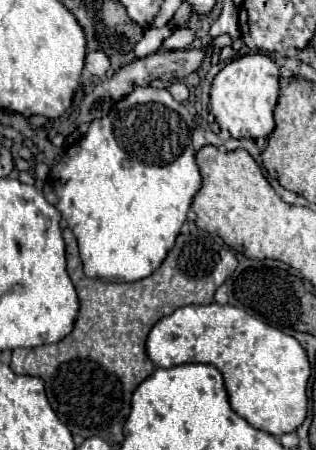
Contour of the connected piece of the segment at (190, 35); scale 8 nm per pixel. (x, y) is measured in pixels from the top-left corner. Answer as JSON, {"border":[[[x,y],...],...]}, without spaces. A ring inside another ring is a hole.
{"border":[[[179,28],[163,42],[161,50],[187,50],[193,40],[195,40],[195,30]]]}

